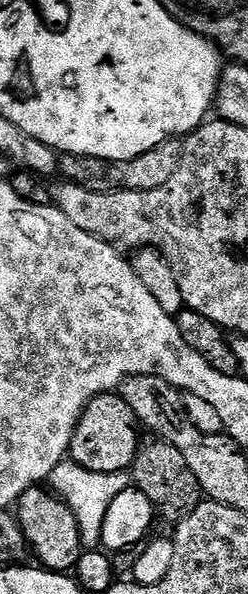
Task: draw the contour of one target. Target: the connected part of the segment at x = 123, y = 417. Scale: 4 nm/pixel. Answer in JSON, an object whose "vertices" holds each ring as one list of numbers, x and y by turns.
{"vertices":[[114,392,102,393,84,406,83,413,76,420,69,448,70,460,90,473,110,475,130,470,141,448,138,432,135,415,123,398]]}

